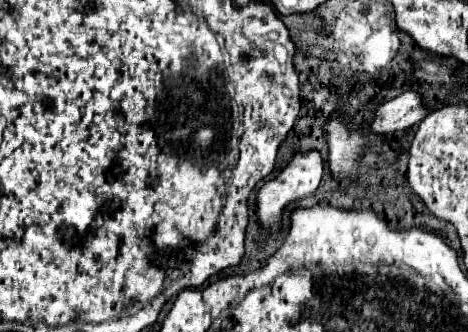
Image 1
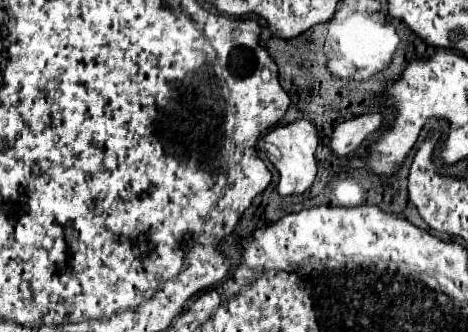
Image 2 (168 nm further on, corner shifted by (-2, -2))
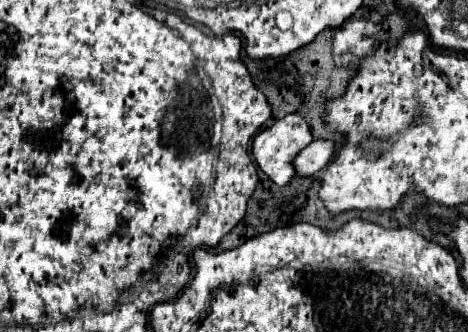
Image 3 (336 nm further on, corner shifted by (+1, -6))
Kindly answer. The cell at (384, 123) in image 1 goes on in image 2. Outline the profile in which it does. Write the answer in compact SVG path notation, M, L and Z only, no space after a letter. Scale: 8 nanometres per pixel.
M371 112L371 114L357 116L353 120L347 120L335 128L335 132L331 134L329 146L337 156L345 156L345 154L357 150L383 124L385 124L383 112Z

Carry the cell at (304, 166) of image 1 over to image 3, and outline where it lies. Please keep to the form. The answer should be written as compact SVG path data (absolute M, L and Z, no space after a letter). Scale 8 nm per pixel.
M288 114L280 120L276 120L272 126L268 126L266 130L258 132L252 140L252 156L258 164L258 168L278 186L286 186L292 178L294 178L294 166L292 160L296 158L296 154L306 148L312 142L312 132L306 124L306 120L298 114Z

